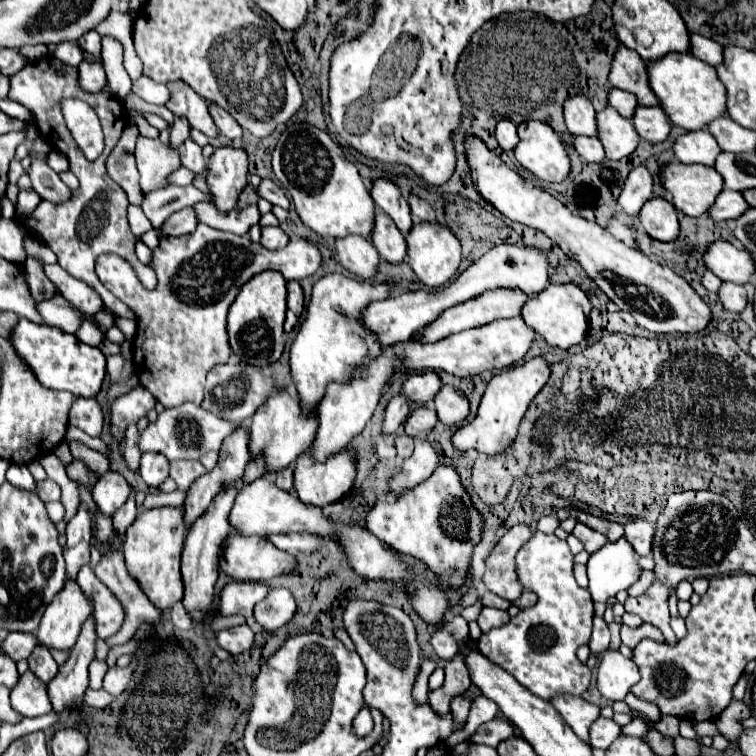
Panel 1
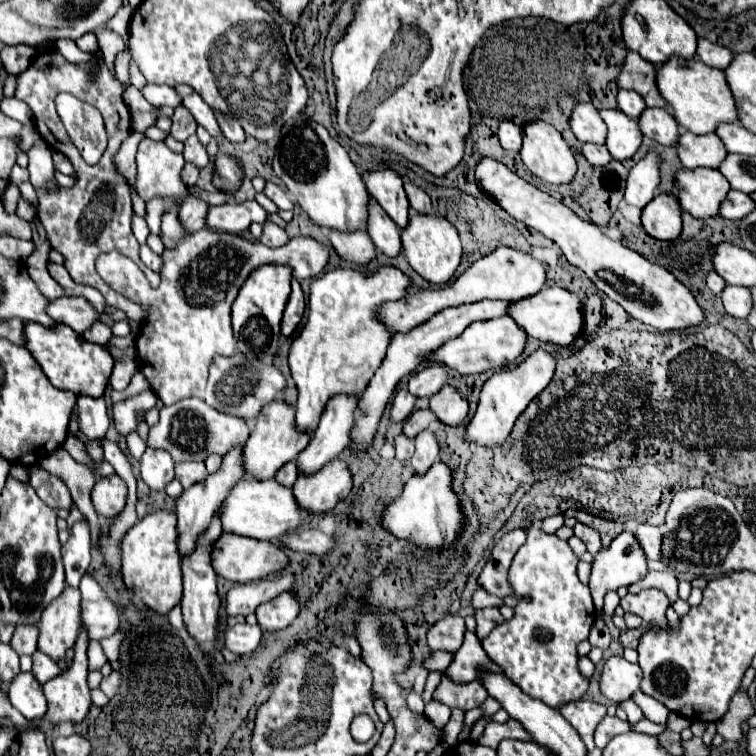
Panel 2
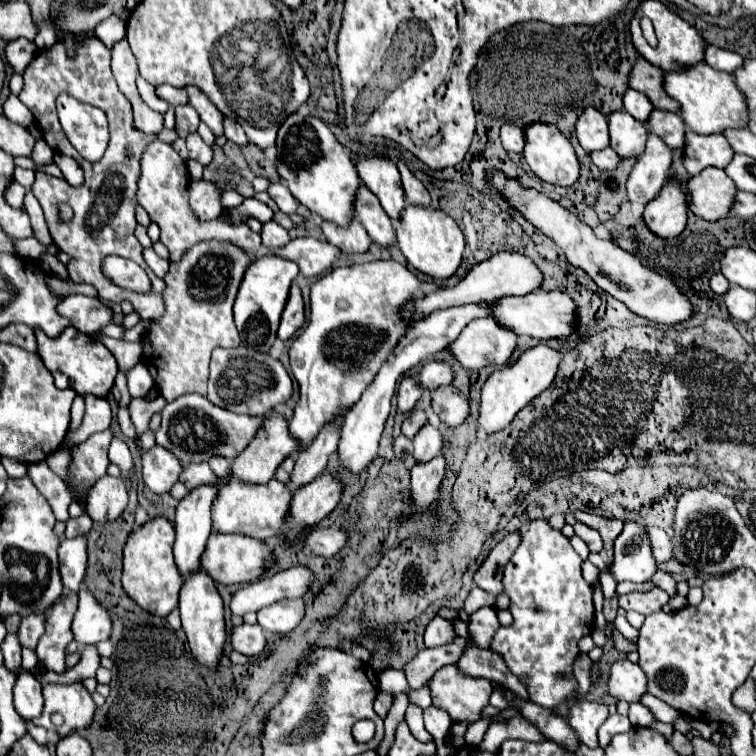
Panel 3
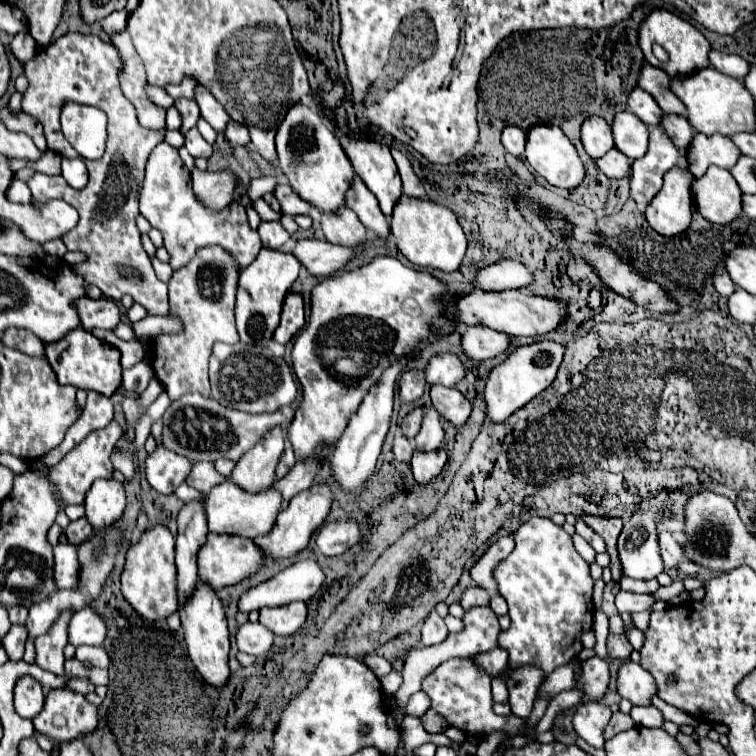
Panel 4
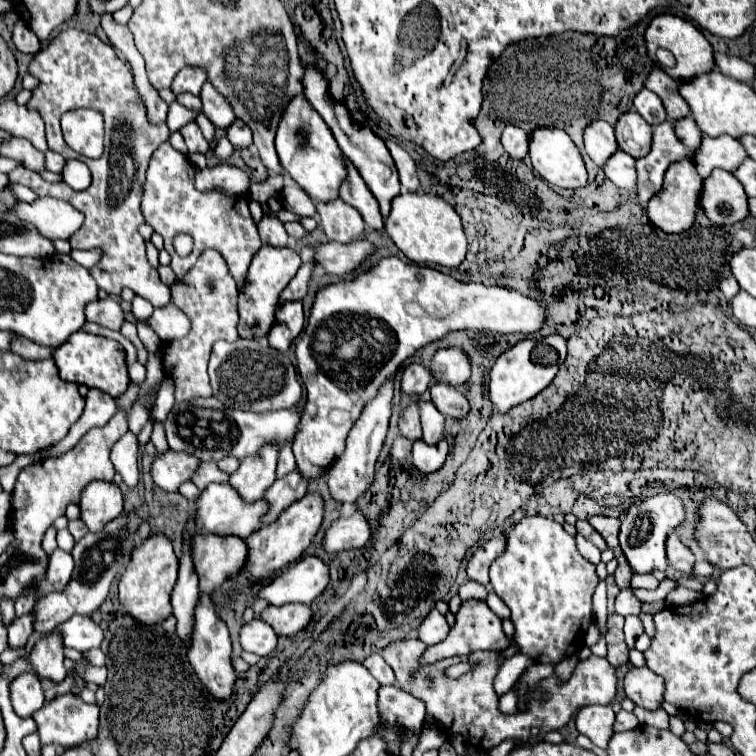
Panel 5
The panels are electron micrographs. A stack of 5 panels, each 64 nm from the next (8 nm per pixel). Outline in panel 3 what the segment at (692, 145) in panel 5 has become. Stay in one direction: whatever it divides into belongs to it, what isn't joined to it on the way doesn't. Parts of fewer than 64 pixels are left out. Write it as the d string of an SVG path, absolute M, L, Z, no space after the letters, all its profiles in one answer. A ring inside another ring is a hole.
M656 110L656 112L652 112L648 124L650 124L650 130L656 132L670 148L674 148L674 150L684 148L686 124L678 114Z

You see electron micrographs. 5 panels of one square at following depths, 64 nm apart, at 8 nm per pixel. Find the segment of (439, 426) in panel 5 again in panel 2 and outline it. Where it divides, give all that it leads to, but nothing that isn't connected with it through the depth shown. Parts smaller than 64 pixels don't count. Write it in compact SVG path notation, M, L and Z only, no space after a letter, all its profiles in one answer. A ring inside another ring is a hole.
M428 428L428 430L420 432L414 438L414 444L416 444L416 452L410 458L410 464L412 464L414 472L424 474L440 454L440 446L438 446L438 440L436 440L436 434Z

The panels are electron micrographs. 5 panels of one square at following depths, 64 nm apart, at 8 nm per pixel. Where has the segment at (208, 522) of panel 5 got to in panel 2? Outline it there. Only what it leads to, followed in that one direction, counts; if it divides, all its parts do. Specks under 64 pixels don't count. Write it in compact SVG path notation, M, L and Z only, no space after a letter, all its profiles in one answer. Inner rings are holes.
M250 476L240 478L232 486L232 490L226 496L218 516L220 516L224 532L234 532L234 534L240 534L240 536L256 538L256 540L278 538L284 532L308 522L308 514L298 510L290 488L278 484L274 478L258 482L258 480L250 480Z

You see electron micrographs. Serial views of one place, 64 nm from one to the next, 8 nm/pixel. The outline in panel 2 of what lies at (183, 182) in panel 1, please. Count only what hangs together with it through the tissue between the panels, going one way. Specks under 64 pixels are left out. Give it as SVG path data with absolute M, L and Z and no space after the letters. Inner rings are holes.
M186 164L184 166L184 170L182 170L182 178L184 178L184 184L186 186L194 186L196 184L196 180L198 180L198 166L194 166L194 164Z

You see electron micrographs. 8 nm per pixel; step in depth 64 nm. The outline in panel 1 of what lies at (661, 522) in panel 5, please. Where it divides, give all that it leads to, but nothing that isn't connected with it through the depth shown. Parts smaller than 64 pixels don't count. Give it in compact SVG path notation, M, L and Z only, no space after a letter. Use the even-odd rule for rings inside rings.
M624 536L594 552L586 564L592 600L606 602L620 590L628 590L642 574L638 558L640 556Z

